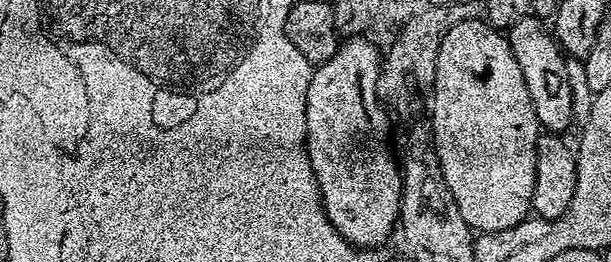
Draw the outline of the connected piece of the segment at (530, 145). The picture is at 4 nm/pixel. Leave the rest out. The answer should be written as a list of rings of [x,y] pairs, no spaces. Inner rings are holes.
[[[483,19],[453,25],[453,29],[445,33],[445,41],[441,41],[435,62],[434,91],[429,122],[435,135],[435,152],[441,161],[441,173],[445,173],[445,185],[449,185],[457,201],[457,209],[461,209],[461,217],[475,233],[513,229],[513,225],[522,223],[532,210],[541,128],[529,97],[529,85],[525,85],[525,77],[521,77],[521,65],[517,65],[517,57],[513,57],[506,34],[496,31]]]

